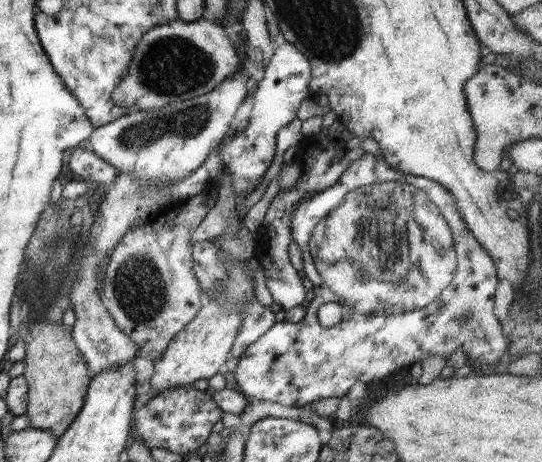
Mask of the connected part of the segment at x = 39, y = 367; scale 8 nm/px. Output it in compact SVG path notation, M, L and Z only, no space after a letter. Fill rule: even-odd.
M46 317L28 320L29 337L25 340L25 377L28 383L27 416L31 428L51 430L57 439L71 426L83 406L89 384L94 375L81 351L63 324Z

